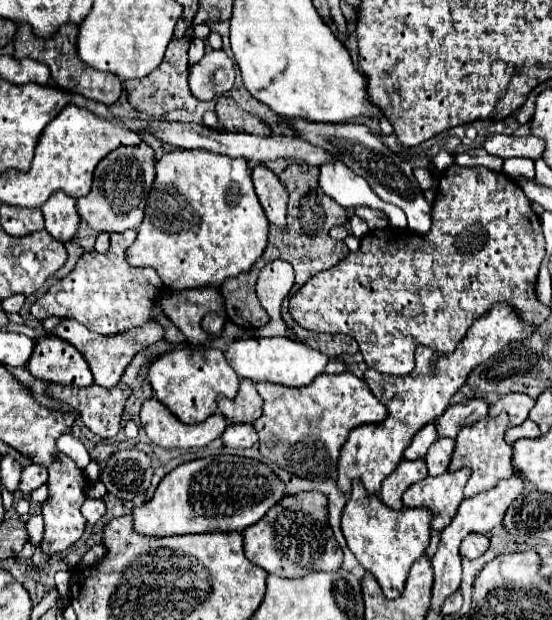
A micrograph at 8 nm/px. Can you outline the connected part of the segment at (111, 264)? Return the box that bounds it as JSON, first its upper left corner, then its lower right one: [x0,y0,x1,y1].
[30,231,186,345]

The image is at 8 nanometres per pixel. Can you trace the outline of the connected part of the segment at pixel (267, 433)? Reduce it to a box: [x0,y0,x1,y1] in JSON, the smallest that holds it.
[254,371,388,479]

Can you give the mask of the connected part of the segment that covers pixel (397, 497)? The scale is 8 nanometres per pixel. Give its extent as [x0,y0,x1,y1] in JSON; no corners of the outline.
[380,459,428,511]

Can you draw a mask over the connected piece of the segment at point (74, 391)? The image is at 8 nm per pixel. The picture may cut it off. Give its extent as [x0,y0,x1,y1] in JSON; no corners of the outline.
[46,383,132,439]

